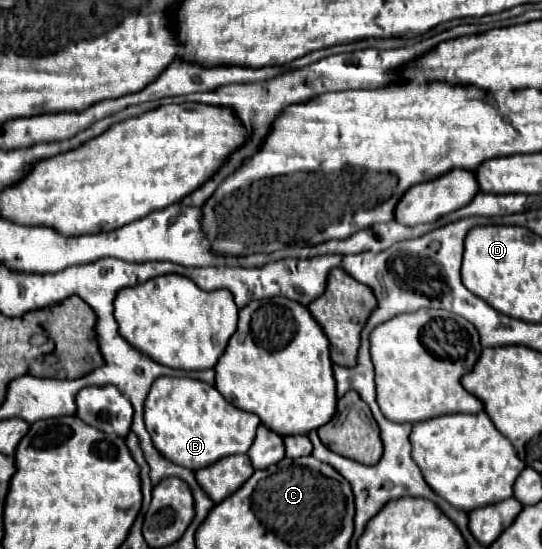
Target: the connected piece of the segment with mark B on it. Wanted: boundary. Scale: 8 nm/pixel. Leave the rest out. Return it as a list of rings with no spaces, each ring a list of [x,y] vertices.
[[[191,377],[157,379],[145,401],[145,427],[155,447],[169,461],[193,471],[229,455],[247,453],[259,423],[255,413],[233,407],[213,385]]]

